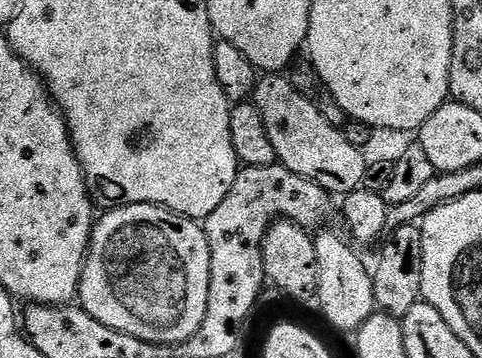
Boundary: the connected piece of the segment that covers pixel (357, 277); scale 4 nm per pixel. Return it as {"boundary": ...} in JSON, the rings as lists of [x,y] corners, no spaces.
{"boundary":[[[320,231],[314,237],[317,262],[319,263],[317,301],[319,300],[319,308],[323,311],[324,318],[337,331],[354,334],[377,311],[371,272],[368,265],[367,268],[363,265],[362,258],[354,252],[356,249],[346,239],[343,241],[341,237],[334,236],[333,233],[327,231]]]}

